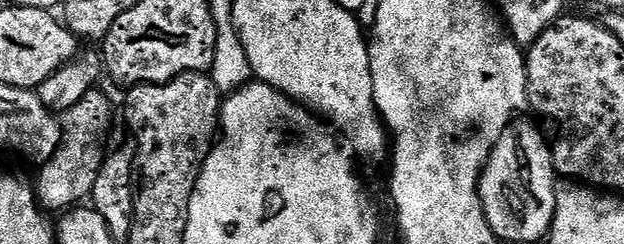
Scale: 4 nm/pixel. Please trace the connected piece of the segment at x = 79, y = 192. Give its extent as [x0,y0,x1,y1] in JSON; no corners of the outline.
[34,88,112,211]

